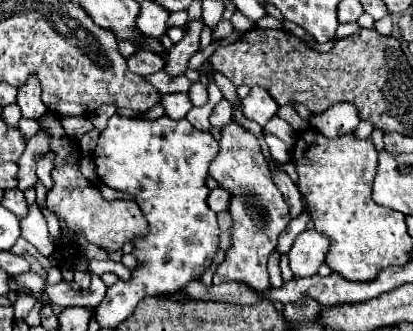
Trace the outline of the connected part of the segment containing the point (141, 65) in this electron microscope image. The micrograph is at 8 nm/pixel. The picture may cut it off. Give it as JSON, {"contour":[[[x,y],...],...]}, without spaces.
{"contour":[[[138,51],[134,57],[128,59],[130,71],[140,75],[140,77],[162,71],[162,65],[164,65],[164,59],[160,55],[156,55],[156,53],[150,53],[150,51]]]}

